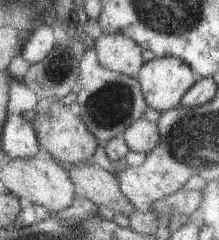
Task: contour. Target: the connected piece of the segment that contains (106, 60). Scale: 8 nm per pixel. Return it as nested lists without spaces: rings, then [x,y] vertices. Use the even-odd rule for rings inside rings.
[[[102,33],[95,42],[94,50],[98,63],[103,68],[137,79],[144,60],[142,59],[142,48],[134,40],[122,34]]]

